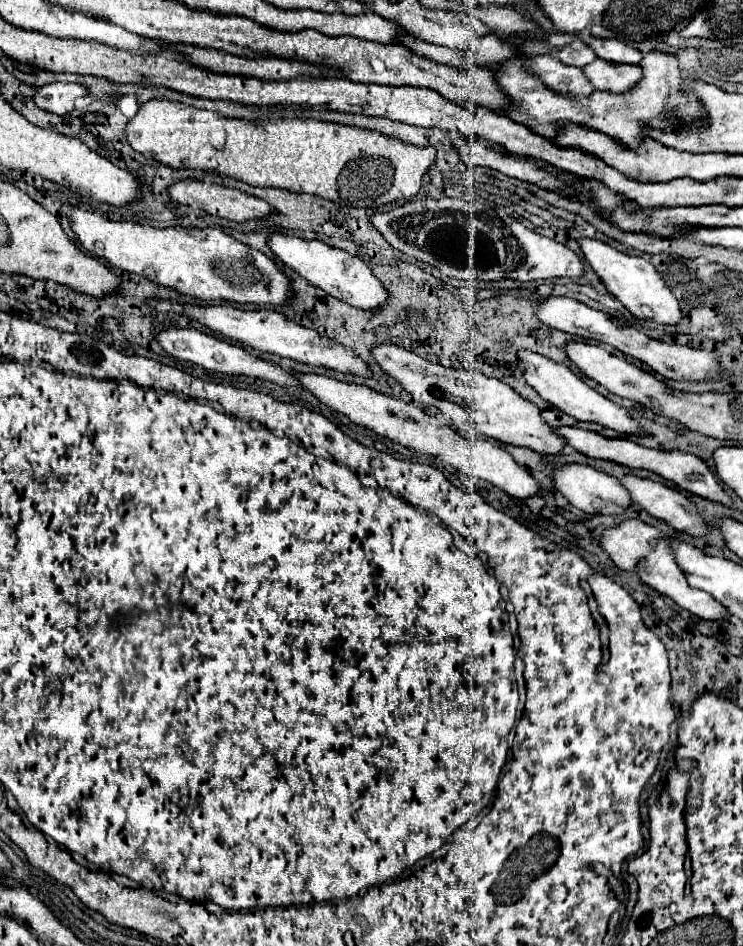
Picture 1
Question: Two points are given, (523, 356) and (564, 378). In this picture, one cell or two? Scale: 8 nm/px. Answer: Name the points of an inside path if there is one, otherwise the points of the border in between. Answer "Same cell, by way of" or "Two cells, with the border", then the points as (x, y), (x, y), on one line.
Same cell, by way of (546, 366)

